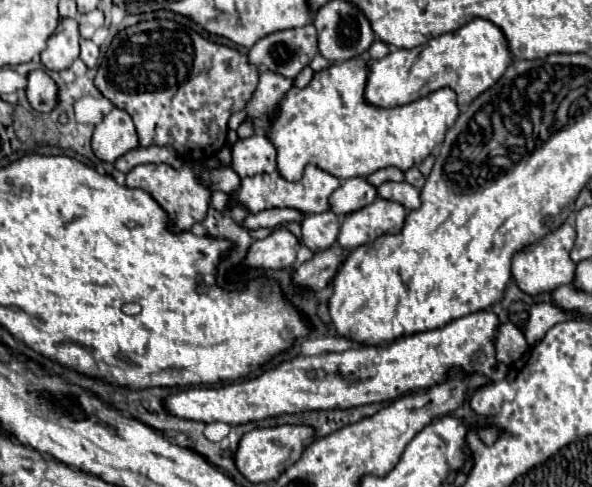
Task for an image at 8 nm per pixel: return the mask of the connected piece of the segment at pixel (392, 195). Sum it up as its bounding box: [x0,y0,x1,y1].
[377,181,421,211]

